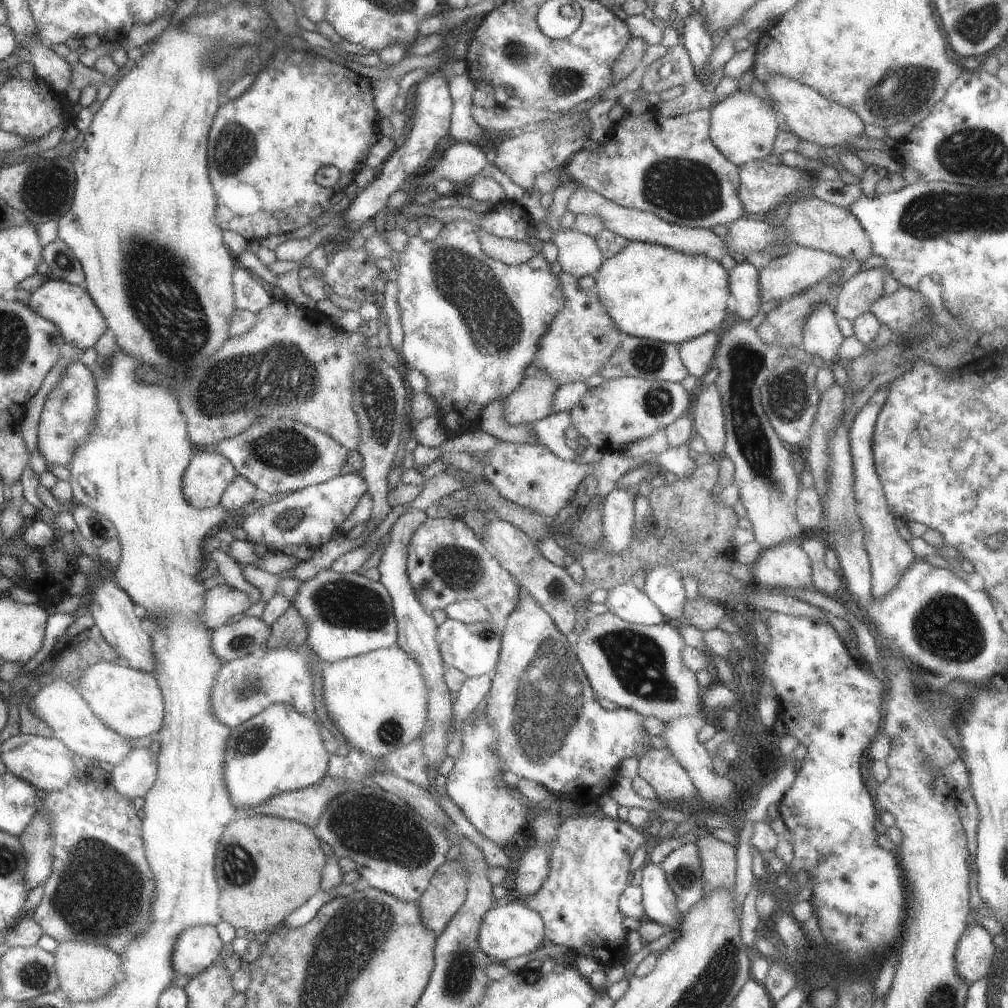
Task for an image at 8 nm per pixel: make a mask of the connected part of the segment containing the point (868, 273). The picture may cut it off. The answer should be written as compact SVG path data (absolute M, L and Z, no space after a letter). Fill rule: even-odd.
M884 265L882 267L871 268L868 270L860 270L860 272L852 275L838 290L835 298L835 309L837 320L847 318L848 320L856 320L861 314L864 314L872 308L872 304L885 295L884 292L884 276L890 274L890 270Z

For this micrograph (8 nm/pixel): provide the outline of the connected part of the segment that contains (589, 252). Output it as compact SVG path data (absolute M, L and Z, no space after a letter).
M555 227L552 242L558 248L558 264L562 271L576 278L594 275L605 259L593 236L575 231L560 230Z

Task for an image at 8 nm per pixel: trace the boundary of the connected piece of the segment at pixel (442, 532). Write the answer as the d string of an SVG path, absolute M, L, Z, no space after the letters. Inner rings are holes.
M460 516L427 517L412 534L406 552L406 574L414 596L427 613L446 610L454 602L480 601L493 619L506 618L520 602L520 589L514 577L500 566Z

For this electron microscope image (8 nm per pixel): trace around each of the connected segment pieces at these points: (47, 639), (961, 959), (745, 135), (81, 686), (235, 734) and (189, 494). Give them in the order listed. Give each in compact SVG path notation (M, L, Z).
M56 613L48 616L42 648L24 665L24 672L32 672L52 654L56 640L66 632L66 628L74 622L75 617L76 615L72 613Z
M967 924L954 950L954 968L966 986L984 978L994 963L993 936L984 927Z
M736 91L710 108L709 135L711 141L730 162L738 167L756 159L764 159L766 155L771 154L774 140L780 132L776 120L777 112L778 110L766 95L761 96L748 91Z
M97 662L89 666L75 686L95 716L124 738L154 735L164 722L164 700L155 673L130 668L123 662Z
M274 704L232 729L230 740L226 742L224 782L226 792L230 794L230 800L234 802L236 809L246 810L250 806L256 808L260 802L266 802L266 798L306 788L317 783L326 774L332 754L326 750L327 743L322 739L317 719L314 713L298 714L298 710L294 710L292 706Z
M196 449L182 474L182 494L196 508L210 508L219 504L224 490L238 475L222 454Z

